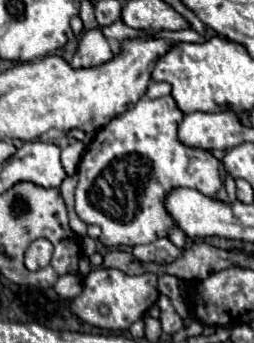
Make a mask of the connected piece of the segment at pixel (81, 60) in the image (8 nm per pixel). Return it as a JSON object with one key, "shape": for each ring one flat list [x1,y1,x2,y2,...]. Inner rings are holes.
{"shape":[[92,29,92,31,86,31,80,41,78,41,78,49,70,61,70,65,74,69,80,69,80,67,98,67,106,61,110,61,114,57,106,37,98,31,98,29]]}

